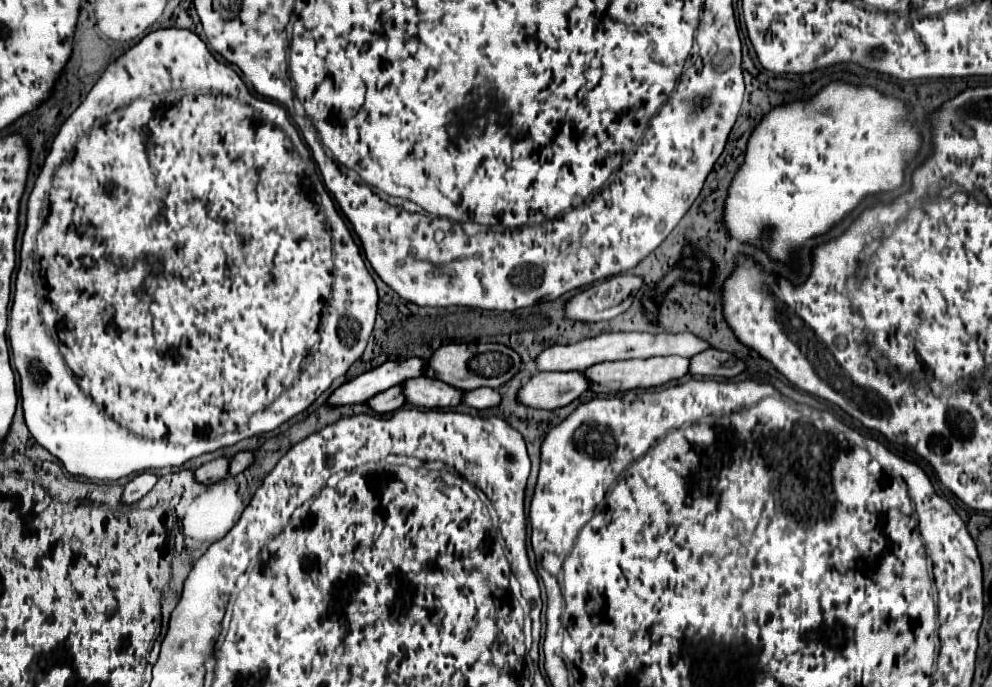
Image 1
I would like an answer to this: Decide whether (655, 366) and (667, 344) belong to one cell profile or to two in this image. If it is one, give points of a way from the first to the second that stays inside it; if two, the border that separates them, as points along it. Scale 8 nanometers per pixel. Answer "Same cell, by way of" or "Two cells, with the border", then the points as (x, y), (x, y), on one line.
Two cells, with the border (583, 372), (588, 367), (603, 362), (612, 362), (628, 359), (650, 359), (650, 357), (655, 356), (665, 357), (672, 355), (689, 358)

